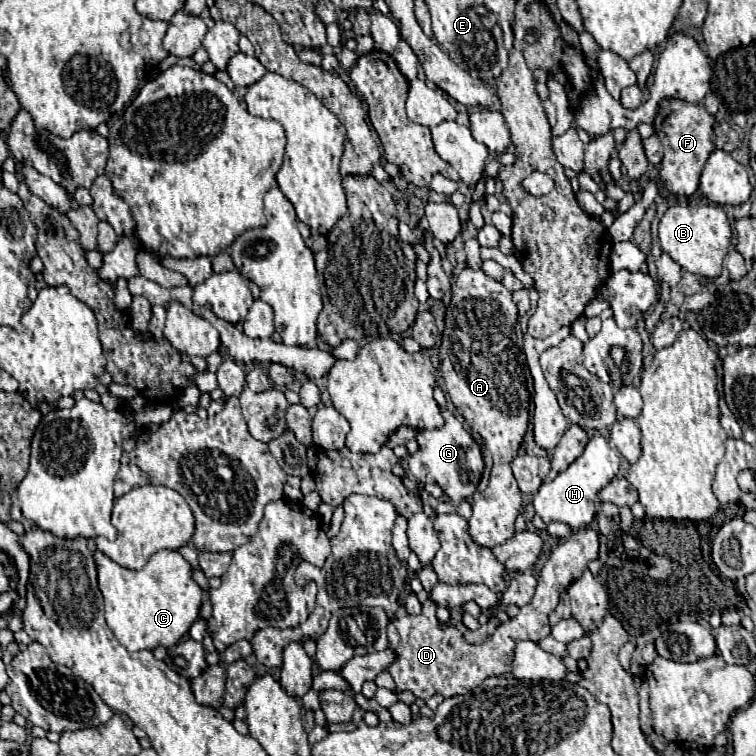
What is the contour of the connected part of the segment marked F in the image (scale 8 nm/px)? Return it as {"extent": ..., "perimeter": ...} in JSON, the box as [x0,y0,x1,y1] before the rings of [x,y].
{"extent":[653,98,715,196],"perimeter":[[[679,98],[661,100],[653,128],[665,150],[661,162],[661,180],[669,192],[691,196],[697,190],[701,170],[709,154],[713,152],[713,142],[711,142],[713,122],[715,118],[703,108],[703,104],[689,104]]]}

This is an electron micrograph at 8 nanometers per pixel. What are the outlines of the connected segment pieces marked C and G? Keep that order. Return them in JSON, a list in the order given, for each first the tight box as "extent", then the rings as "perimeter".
[{"extent":[93,550,203,652],"perimeter":[[[99,550],[93,556],[99,572],[99,590],[105,598],[107,626],[129,652],[175,646],[199,618],[203,590],[191,576],[193,566],[177,550],[153,554],[141,570],[127,570]]]},{"extent":[407,388,483,504],"perimeter":[[[441,388],[435,390],[435,400],[439,404],[441,416],[445,420],[445,424],[441,428],[433,428],[433,430],[421,430],[419,432],[419,450],[411,456],[407,456],[407,474],[413,476],[417,482],[425,484],[425,482],[435,482],[441,486],[441,490],[449,496],[449,500],[453,504],[469,498],[475,490],[477,484],[481,480],[483,474],[483,452],[481,446],[473,440],[473,436],[469,434],[469,430],[465,430],[463,422],[457,420],[445,404],[445,396],[441,392]]]}]

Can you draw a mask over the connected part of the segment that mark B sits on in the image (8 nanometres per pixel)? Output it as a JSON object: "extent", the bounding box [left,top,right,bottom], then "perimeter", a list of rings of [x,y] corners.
{"extent":[659,206,731,278],"perimeter":[[[669,206],[659,222],[659,244],[683,270],[717,278],[721,264],[731,244],[731,226],[721,206]]]}

